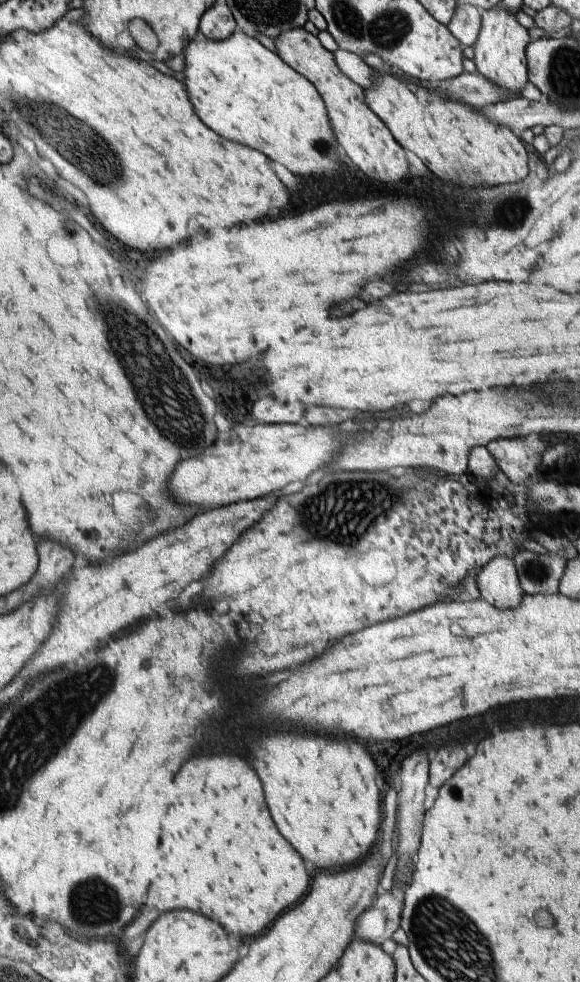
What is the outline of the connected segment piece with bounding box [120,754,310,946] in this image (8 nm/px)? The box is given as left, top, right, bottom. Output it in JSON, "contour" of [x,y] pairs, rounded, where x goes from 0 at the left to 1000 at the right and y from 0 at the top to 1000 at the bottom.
{"contour":[[[403,768],[386,770],[348,770],[324,774],[307,790],[300,792],[303,800],[303,813],[314,821],[310,837],[317,835],[321,841],[328,841],[331,849],[321,851],[279,851],[279,864],[276,868],[286,872],[286,880],[276,880],[276,892],[272,898],[262,896],[255,914],[248,925],[241,929],[241,937],[228,937],[228,941],[214,947],[210,963],[221,963],[224,955],[247,953],[252,945],[278,931],[293,927],[334,927],[345,929],[372,939],[379,939],[390,947],[400,951],[421,951],[421,953],[445,953],[455,945],[462,945],[479,931],[507,923],[531,906],[534,892],[528,888],[528,880],[517,874],[517,870],[486,853],[479,847],[459,815],[452,807],[452,798],[441,790],[441,786],[424,778],[421,772],[410,772]]]}

